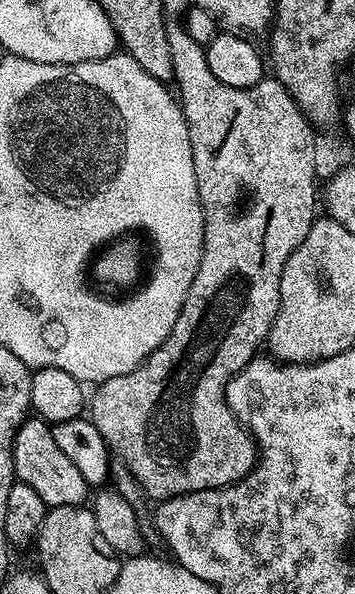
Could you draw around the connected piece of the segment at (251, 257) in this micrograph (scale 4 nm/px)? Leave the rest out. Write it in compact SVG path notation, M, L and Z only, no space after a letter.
M171 27L166 33L168 46L172 50L172 70L174 71L173 83L178 84L176 96L180 101L182 117L186 120L190 145L194 155L194 169L196 170L196 182L198 183L198 197L202 203L204 223L201 225L200 243L202 245L202 257L200 268L196 270L196 278L184 298L184 306L176 318L176 326L164 338L164 342L151 356L139 367L133 368L128 374L120 374L116 378L108 378L102 381L93 389L88 400L88 418L100 430L100 434L106 440L107 447L122 460L128 470L136 478L136 482L142 487L143 493L150 496L154 502L171 500L173 496L182 496L185 492L199 492L205 488L223 488L242 480L254 469L258 463L258 446L253 436L235 418L234 412L226 401L226 387L228 382L233 380L235 375L242 371L242 367L259 355L258 347L267 343L270 335L270 327L278 313L280 302L280 278L288 258L294 252L295 246L304 242L308 230L314 224L316 213L314 213L314 182L316 175L314 171L314 159L316 158L316 135L311 121L300 111L298 103L290 97L290 91L284 87L276 78L264 78L256 86L251 88L233 88L224 86L208 70L206 61L206 49L203 45L196 43L190 37L185 27Z

